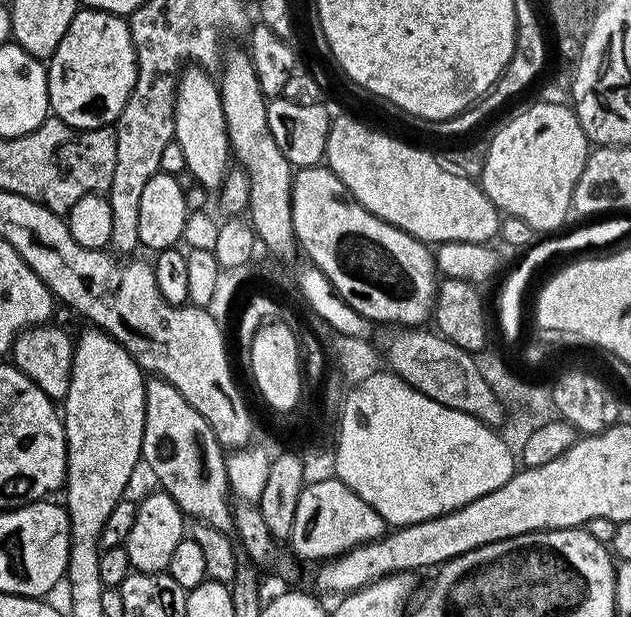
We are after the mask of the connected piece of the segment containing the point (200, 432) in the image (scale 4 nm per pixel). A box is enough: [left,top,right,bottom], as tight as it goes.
[142,377,235,535]

